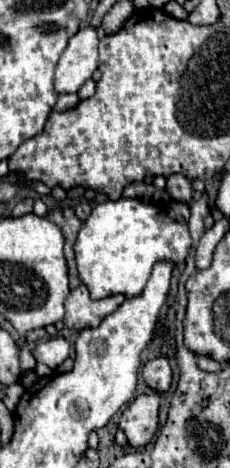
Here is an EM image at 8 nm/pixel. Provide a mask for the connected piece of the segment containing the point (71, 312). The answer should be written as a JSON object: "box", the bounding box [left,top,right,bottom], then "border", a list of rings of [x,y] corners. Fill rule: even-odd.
{"box":[65,284,125,330],"border":[[[85,284],[71,290],[71,294],[65,300],[65,326],[73,330],[85,330],[85,328],[97,328],[103,318],[113,314],[121,304],[125,302],[125,296],[109,296],[103,300],[91,300],[89,290]]]}

